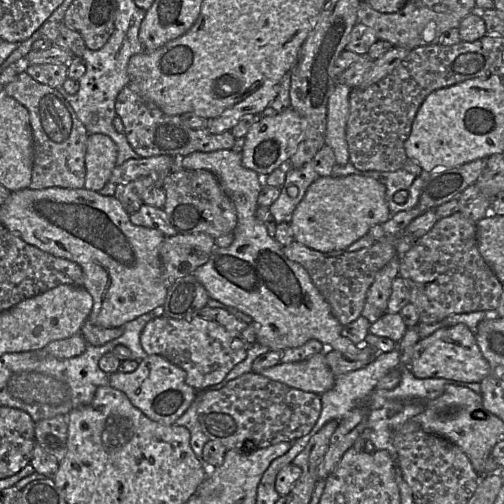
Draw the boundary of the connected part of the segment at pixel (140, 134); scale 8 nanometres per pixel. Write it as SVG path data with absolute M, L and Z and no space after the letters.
M125 86L118 94L115 111L124 125L124 135L133 150L140 157L154 157L169 155L186 157L193 152L214 152L218 150L232 150L236 138L230 131L212 134L207 128L191 129L186 126L180 116L169 116L159 109L153 102Z

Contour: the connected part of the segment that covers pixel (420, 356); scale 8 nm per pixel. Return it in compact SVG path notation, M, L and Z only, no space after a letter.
M465 324L443 327L419 339L412 355L410 369L416 378L442 378L480 383L490 372L490 365L476 343L474 333Z

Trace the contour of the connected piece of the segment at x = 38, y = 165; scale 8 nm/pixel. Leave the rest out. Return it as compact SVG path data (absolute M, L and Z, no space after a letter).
M25 58L18 60L16 62L18 74L4 89L4 95L15 99L29 112L33 136L33 165L28 187L34 190L49 187L83 188L89 134L70 104L57 89L35 81L25 72L25 68L30 65Z

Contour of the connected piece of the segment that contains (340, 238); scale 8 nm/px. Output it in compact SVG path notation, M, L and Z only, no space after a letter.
M356 174L319 177L293 212L290 222L293 239L319 252L344 250L367 235L373 225L391 217L385 194L385 185L371 177Z

